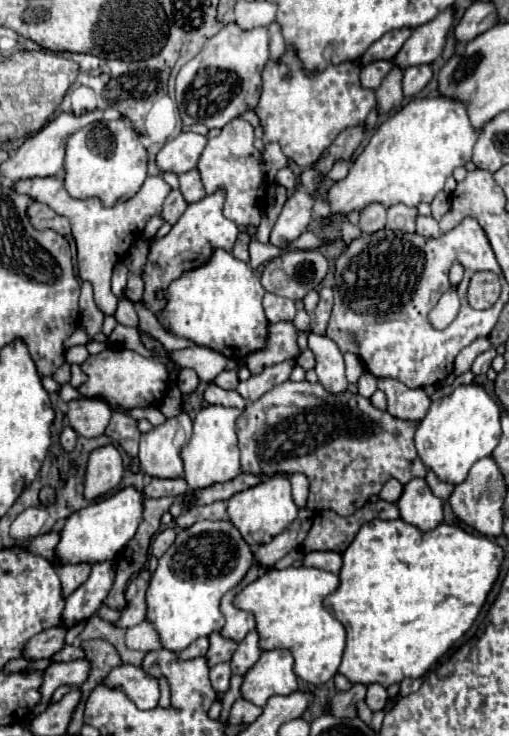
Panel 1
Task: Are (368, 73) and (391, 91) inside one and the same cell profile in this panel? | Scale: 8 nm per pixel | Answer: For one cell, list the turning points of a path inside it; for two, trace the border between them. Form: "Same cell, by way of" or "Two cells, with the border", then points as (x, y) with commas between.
Two cells, with the border (376, 91), (376, 89), (379, 88), (379, 86), (382, 84), (382, 81), (385, 79), (385, 76), (391, 71), (391, 68), (393, 68), (394, 65)

